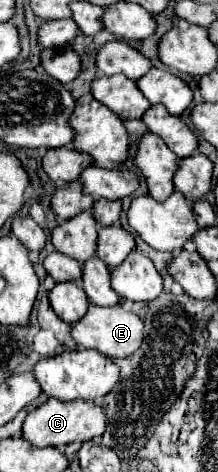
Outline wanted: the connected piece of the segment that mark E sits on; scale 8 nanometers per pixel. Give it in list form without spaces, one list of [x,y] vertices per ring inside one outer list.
[[[90,305],[88,313],[72,325],[72,337],[80,347],[86,349],[96,349],[102,355],[116,359],[116,357],[128,357],[134,351],[140,349],[142,341],[144,341],[144,323],[142,319],[132,313],[126,311],[124,307],[98,307],[98,305]]]

